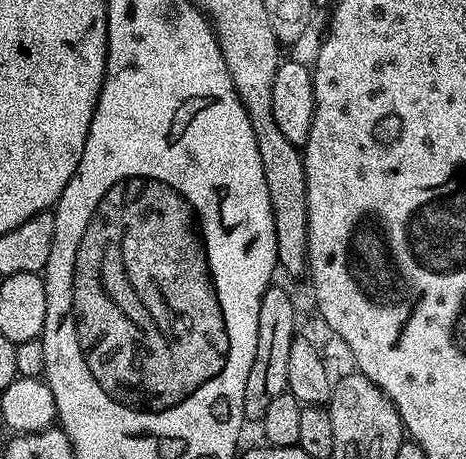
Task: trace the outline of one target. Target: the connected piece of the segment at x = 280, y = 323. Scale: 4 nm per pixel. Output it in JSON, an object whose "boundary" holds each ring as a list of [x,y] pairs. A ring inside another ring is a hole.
{"boundary":[[[278,284],[270,285],[269,291],[259,304],[259,336],[255,348],[255,360],[251,364],[251,376],[247,376],[247,388],[243,392],[243,408],[246,419],[260,420],[267,412],[275,396],[286,393],[289,385],[287,360],[291,360],[291,344],[295,337],[297,314],[293,311],[293,298]]]}

